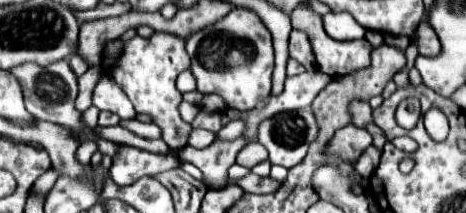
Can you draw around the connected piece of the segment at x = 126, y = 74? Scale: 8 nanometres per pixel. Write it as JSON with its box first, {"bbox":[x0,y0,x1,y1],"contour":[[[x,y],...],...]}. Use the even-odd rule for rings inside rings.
{"bbox":[111,32,193,150],"contour":[[[153,32],[149,38],[133,36],[131,40],[125,42],[119,64],[111,68],[111,76],[125,90],[137,114],[151,116],[151,122],[155,122],[163,130],[163,140],[171,150],[181,150],[187,144],[187,138],[193,130],[191,124],[181,120],[177,110],[183,96],[177,90],[175,80],[179,72],[187,68],[189,68],[189,54],[185,50],[185,40],[167,32]]]}

